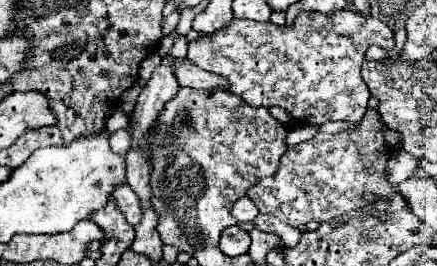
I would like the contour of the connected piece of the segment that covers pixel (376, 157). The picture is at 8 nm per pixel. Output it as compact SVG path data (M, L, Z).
M367 108L357 130L341 132L335 138L325 138L325 142L319 132L307 142L291 146L281 156L277 174L263 178L261 184L253 186L253 190L249 190L249 198L261 214L271 214L295 228L309 220L327 222L329 218L337 218L337 214L357 208L369 210L371 204L359 198L363 192L371 192L375 198L389 198L393 210L397 210L397 206L405 206L407 200L385 180L385 164L391 158L391 148L383 140L385 128L387 126L381 122L377 110Z

